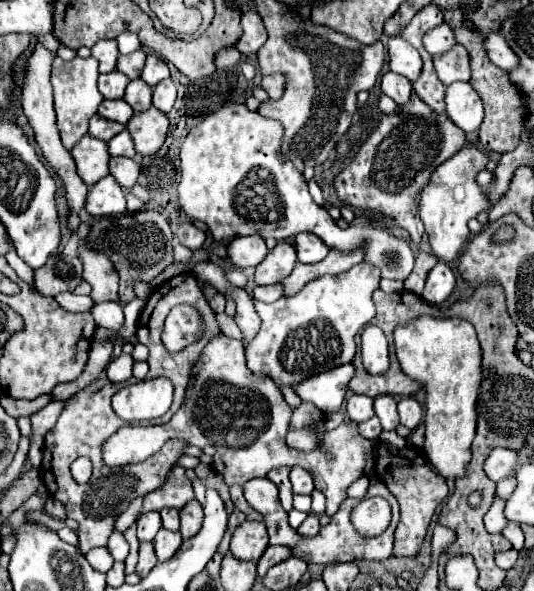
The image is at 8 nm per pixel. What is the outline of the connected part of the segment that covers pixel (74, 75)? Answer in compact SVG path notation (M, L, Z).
M52 33L37 37L43 45L54 54L55 61L52 64L51 85L53 97L55 97L55 113L57 113L57 127L61 133L61 141L67 149L71 149L89 129L89 119L95 115L99 103L103 101L103 95L97 89L97 61L93 57L81 59L75 57L71 61L61 61L57 55L60 42Z

